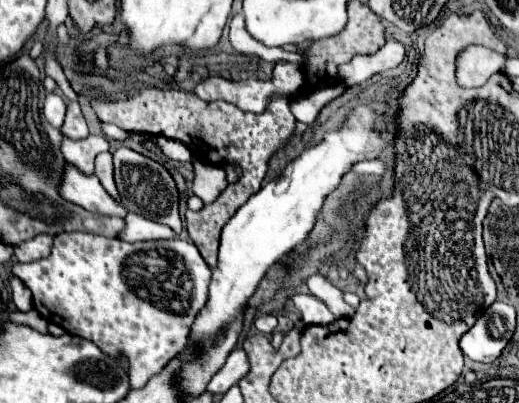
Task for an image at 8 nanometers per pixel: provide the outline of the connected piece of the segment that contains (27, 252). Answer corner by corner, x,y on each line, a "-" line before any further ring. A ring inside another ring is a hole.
46,233
36,235
36,239
24,241
22,247
20,247
18,259
20,261
34,261
34,259
40,259
40,257
48,257
50,249
52,249
52,241
54,239
50,235
46,235

